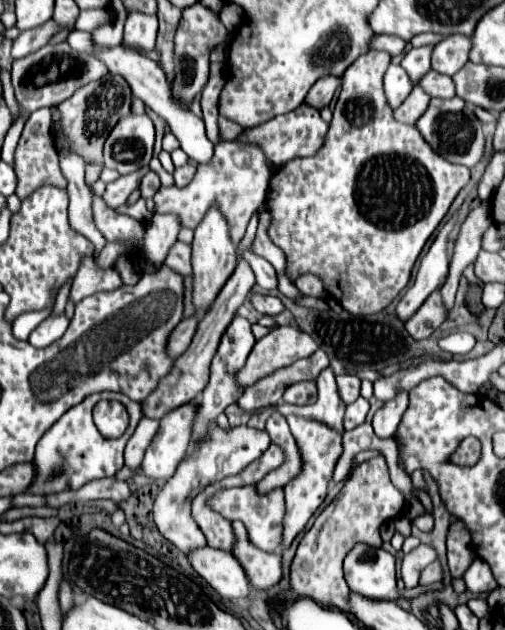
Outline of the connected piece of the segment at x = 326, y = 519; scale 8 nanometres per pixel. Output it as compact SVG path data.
M383 455L353 467L341 493L323 509L315 525L305 533L303 543L291 565L291 587L299 597L309 597L323 607L349 611L349 587L343 579L343 559L357 543L381 547L379 527L387 519L395 519L405 509L403 493L391 483L389 467Z

